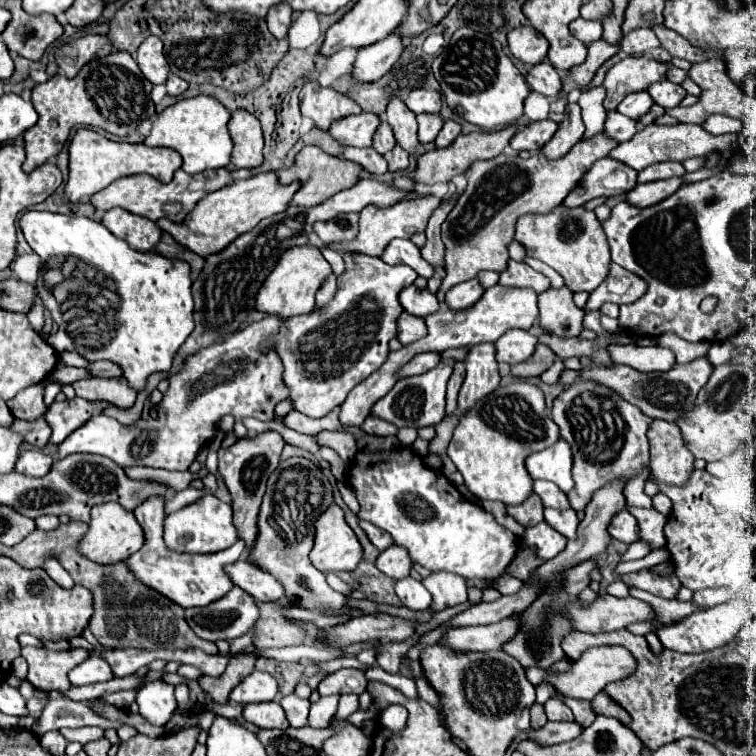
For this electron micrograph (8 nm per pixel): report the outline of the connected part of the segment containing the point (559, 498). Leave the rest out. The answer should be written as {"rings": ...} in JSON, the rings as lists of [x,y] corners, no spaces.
{"rings":[[[534,481],[534,493],[540,495],[544,507],[552,507],[552,509],[570,509],[568,497],[564,491],[560,491],[560,487],[556,487],[556,483],[548,483],[548,481]]]}

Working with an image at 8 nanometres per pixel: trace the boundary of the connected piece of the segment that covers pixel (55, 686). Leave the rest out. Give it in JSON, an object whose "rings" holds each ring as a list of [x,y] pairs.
{"rings":[[[22,647],[22,657],[28,661],[28,681],[40,691],[68,691],[72,687],[68,671],[88,659],[86,649],[50,651],[38,647]]]}

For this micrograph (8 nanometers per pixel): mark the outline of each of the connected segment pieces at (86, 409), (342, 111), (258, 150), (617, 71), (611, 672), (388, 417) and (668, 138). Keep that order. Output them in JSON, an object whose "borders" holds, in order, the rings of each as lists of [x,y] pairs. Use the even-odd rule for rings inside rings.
{"borders":[[[[74,397],[72,401],[62,401],[62,403],[52,403],[44,415],[46,423],[52,429],[50,441],[54,445],[62,443],[72,431],[76,431],[80,425],[84,425],[94,413],[102,411],[102,407],[108,403],[88,403],[86,399]]],[[[308,81],[300,91],[302,115],[314,119],[320,129],[328,129],[332,121],[362,113],[348,95],[340,95],[332,87],[322,87],[318,81]]],[[[232,111],[228,121],[228,131],[234,141],[232,165],[240,167],[258,167],[262,163],[262,127],[256,117],[248,111]]],[[[626,57],[616,63],[604,79],[606,87],[606,109],[616,109],[616,105],[624,99],[624,95],[632,91],[646,91],[652,83],[666,79],[672,63],[662,63],[652,57]]],[[[616,645],[616,647],[590,647],[584,651],[584,655],[574,663],[574,667],[562,675],[548,675],[546,669],[540,667],[530,667],[526,669],[526,677],[532,685],[538,685],[540,681],[550,681],[562,695],[576,697],[576,699],[594,699],[610,681],[620,681],[636,671],[636,659],[628,655],[628,649]]],[[[438,365],[422,375],[412,375],[412,377],[402,377],[400,381],[396,381],[396,385],[392,387],[392,391],[388,391],[388,395],[384,395],[382,399],[378,399],[378,403],[372,405],[370,415],[380,417],[388,423],[394,423],[396,427],[428,427],[428,425],[436,425],[442,421],[444,407],[446,407],[446,383],[450,379],[452,367],[450,365]]],[[[676,123],[676,125],[648,125],[642,131],[638,131],[630,141],[620,143],[610,157],[630,165],[636,171],[642,171],[648,165],[660,163],[660,161],[684,161],[690,157],[704,157],[708,153],[722,153],[728,149],[734,149],[738,145],[738,135],[712,135],[704,131],[702,125],[694,123]]]]}

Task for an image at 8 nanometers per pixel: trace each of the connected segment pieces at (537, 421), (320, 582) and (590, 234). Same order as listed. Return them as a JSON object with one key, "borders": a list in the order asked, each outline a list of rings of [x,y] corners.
{"borders":[[[[514,381],[506,387],[498,387],[488,395],[488,399],[482,399],[476,403],[474,409],[464,413],[460,417],[460,423],[454,431],[454,437],[448,447],[448,457],[454,461],[456,469],[462,473],[466,487],[478,497],[478,499],[498,499],[506,505],[518,505],[532,493],[532,477],[528,475],[528,469],[524,467],[524,459],[536,451],[552,447],[560,439],[560,429],[556,423],[546,415],[544,395],[540,387],[532,381]]],[[[290,457],[282,461],[268,479],[258,513],[258,535],[246,561],[276,575],[280,583],[286,583],[286,597],[296,599],[294,605],[300,609],[318,611],[322,615],[346,613],[350,617],[362,617],[366,613],[360,607],[348,607],[348,597],[334,591],[326,583],[324,573],[318,571],[308,557],[316,535],[316,519],[320,517],[320,511],[326,511],[332,503],[332,485],[318,465],[312,467],[312,461],[306,457]]],[[[564,205],[546,215],[524,215],[516,225],[516,241],[520,241],[528,255],[544,261],[556,273],[560,273],[566,285],[576,291],[592,291],[608,275],[610,247],[594,211],[584,207],[566,209]]]]}

